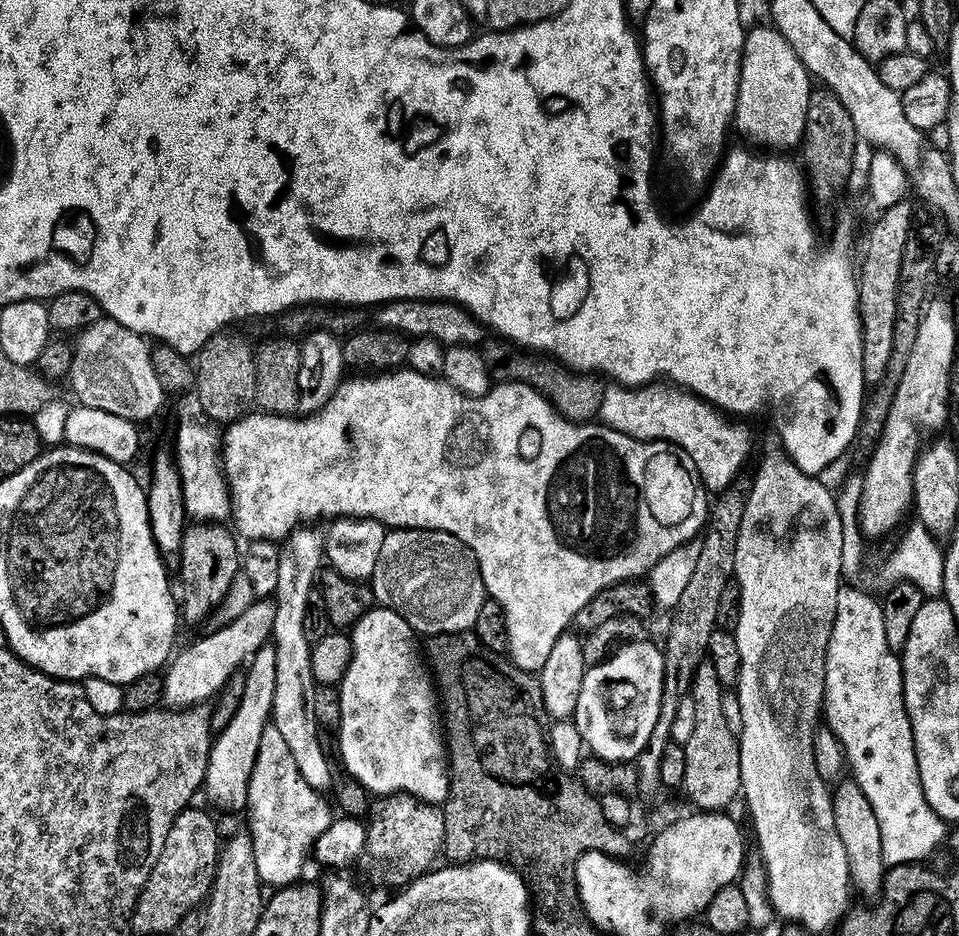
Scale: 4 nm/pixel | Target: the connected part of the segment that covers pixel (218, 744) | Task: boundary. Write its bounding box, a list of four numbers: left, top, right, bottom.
[206,671,276,813]

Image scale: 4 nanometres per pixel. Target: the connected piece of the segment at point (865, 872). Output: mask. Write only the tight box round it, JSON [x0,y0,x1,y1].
[834,778,886,899]

